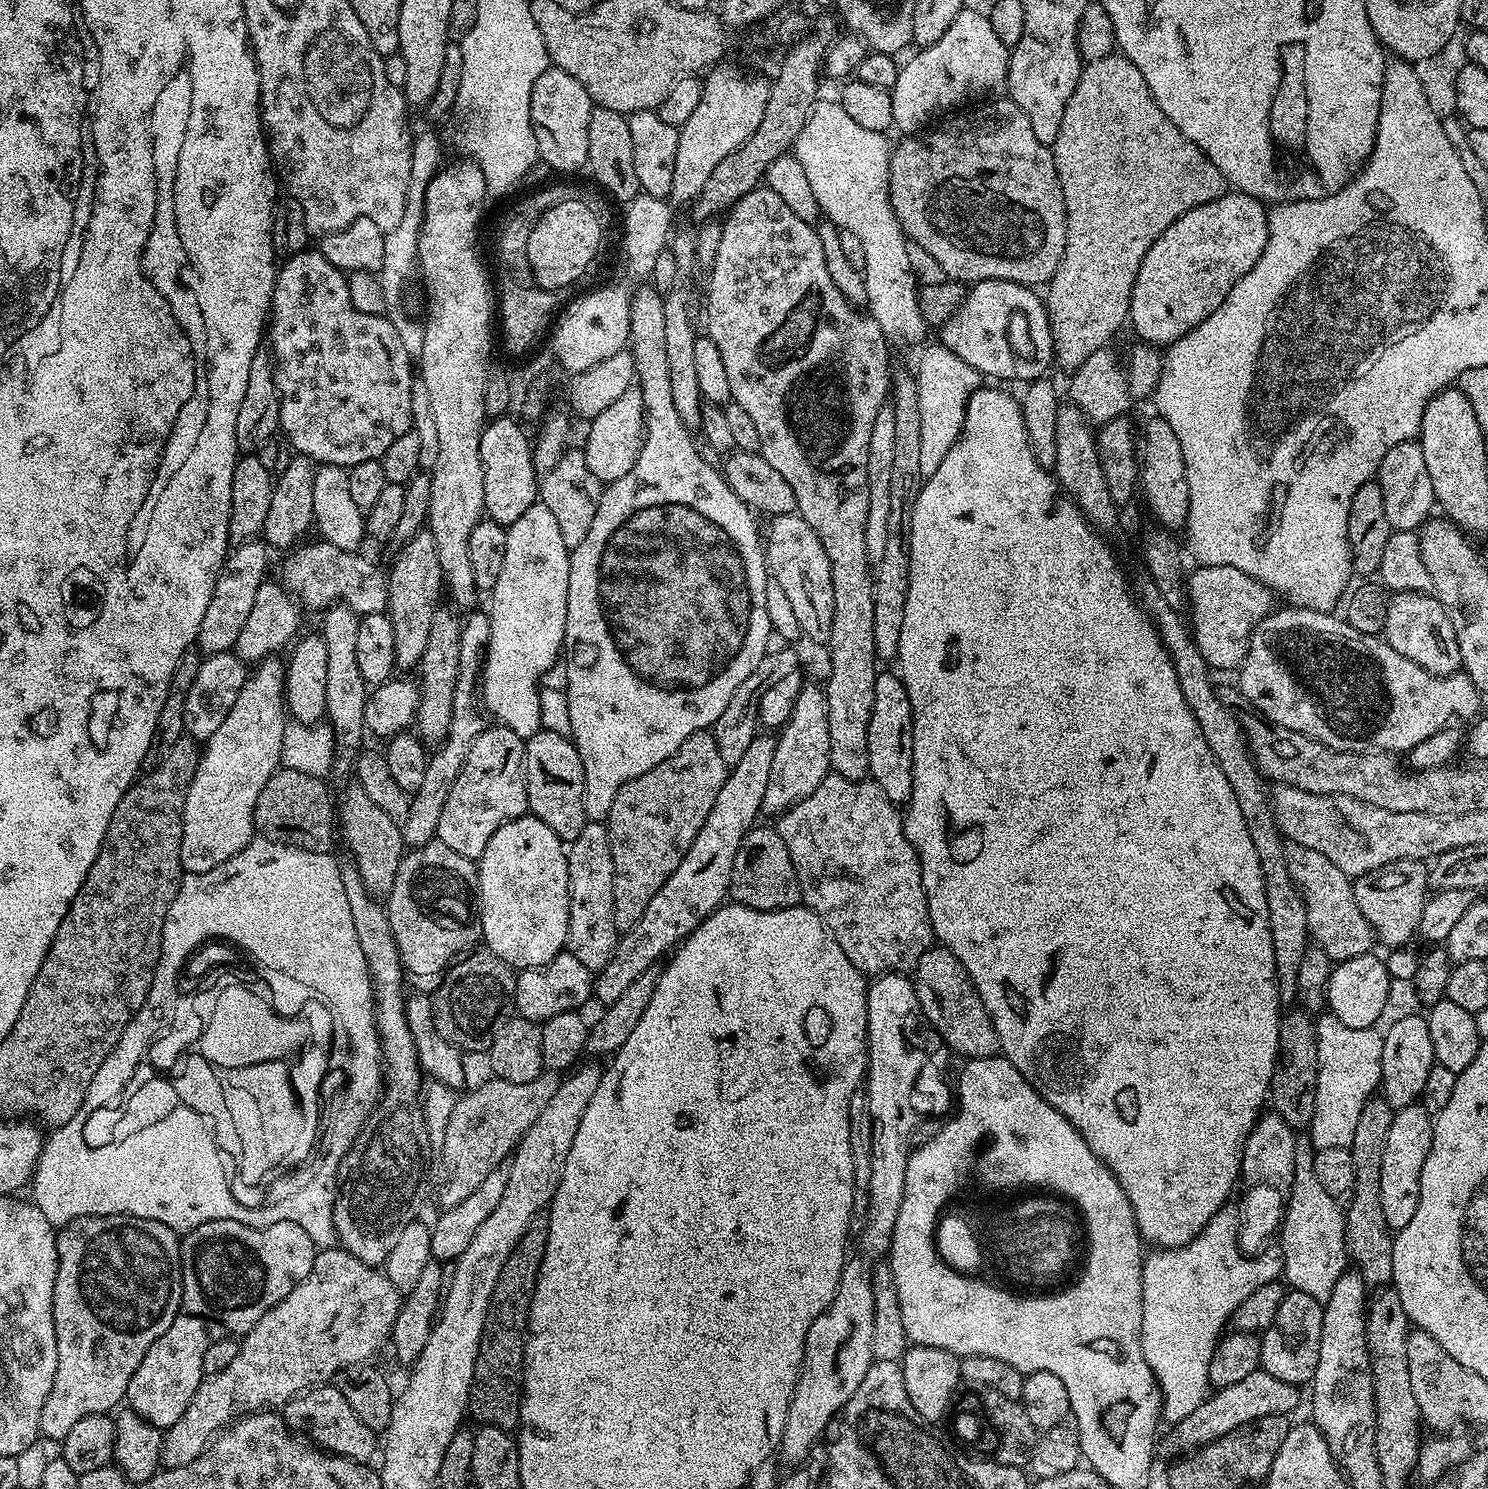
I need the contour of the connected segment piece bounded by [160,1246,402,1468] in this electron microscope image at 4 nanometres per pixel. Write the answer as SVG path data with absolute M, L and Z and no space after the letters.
M339 1246L319 1249L314 1266L310 1266L310 1274L306 1274L306 1278L302 1278L302 1282L298 1282L298 1286L294 1286L294 1290L278 1302L278 1306L266 1310L266 1314L262 1314L256 1325L242 1337L238 1354L231 1360L230 1366L218 1373L205 1375L201 1380L182 1418L178 1418L178 1422L164 1432L161 1465L164 1468L186 1466L198 1459L233 1420L239 1420L250 1412L279 1409L301 1392L329 1383L338 1370L371 1361L371 1356L383 1344L385 1347L401 1307L402 1293L379 1267L354 1258L354 1254Z

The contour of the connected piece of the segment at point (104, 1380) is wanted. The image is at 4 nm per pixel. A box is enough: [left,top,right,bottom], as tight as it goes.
[40,1216,182,1442]

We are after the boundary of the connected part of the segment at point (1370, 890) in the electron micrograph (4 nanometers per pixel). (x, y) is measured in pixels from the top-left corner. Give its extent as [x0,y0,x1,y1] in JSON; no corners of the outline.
[1352,860,1430,950]

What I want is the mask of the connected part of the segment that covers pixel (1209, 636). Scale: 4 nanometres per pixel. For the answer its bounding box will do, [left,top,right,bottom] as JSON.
[1187,566,1274,669]

